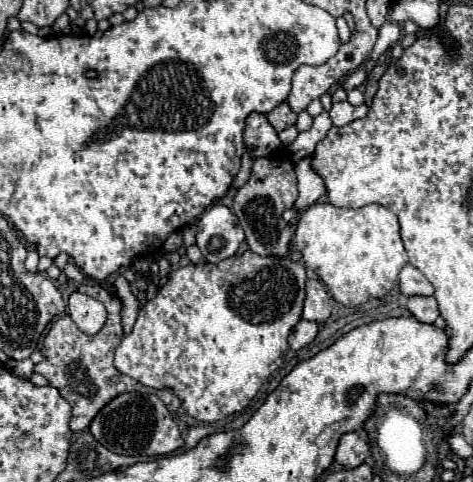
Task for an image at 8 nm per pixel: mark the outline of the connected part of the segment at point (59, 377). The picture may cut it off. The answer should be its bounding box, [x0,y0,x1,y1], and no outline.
[38,284,180,432]

